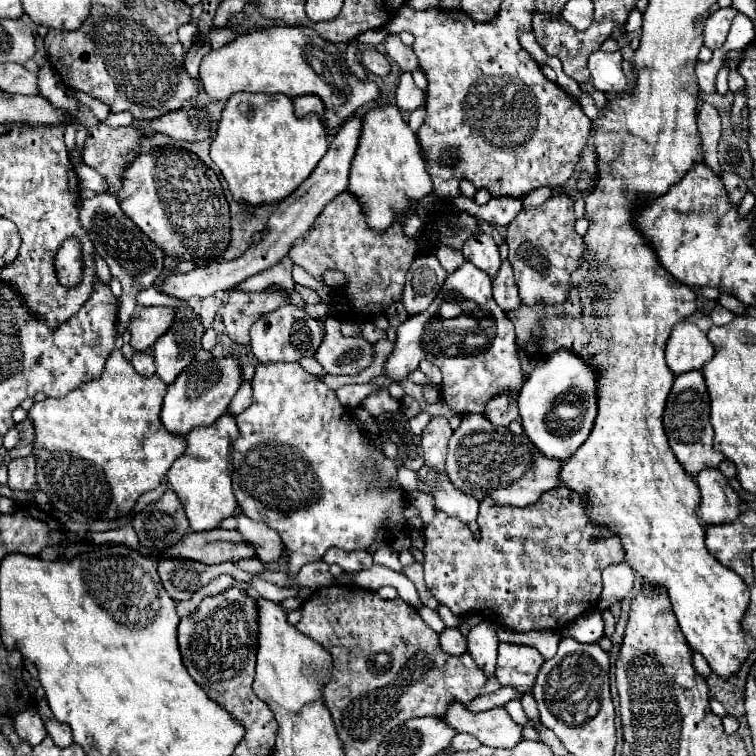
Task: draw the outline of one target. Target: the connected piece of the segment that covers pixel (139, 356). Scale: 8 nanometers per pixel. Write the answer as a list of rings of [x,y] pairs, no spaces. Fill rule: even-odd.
[[[134,353],[134,357],[132,357],[130,363],[132,363],[132,367],[134,367],[140,375],[144,375],[144,377],[152,377],[154,371],[156,371],[154,359],[152,359],[152,355],[148,355],[148,353]]]

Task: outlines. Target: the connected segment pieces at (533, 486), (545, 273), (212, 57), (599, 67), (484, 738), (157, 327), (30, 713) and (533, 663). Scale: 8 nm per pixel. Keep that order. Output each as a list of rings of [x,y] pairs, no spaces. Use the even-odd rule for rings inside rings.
[[[464,415],[462,425],[452,433],[448,443],[446,473],[454,487],[476,499],[494,499],[498,505],[526,507],[544,491],[558,485],[560,461],[542,457],[526,435],[514,435],[508,427],[490,423],[484,415]]]
[[[554,195],[546,203],[520,211],[506,227],[506,243],[510,249],[508,261],[514,269],[514,279],[520,289],[520,299],[526,305],[554,305],[568,297],[570,273],[578,267],[584,251],[582,237],[574,231],[574,209],[568,195]]]
[[[270,25],[236,33],[234,39],[220,49],[212,49],[200,63],[200,85],[218,101],[226,101],[232,93],[282,93],[288,97],[318,95],[326,105],[326,123],[336,127],[358,107],[378,97],[372,81],[358,81],[346,67],[344,57],[334,43],[324,41],[312,27]]]
[[[620,51],[592,53],[588,59],[588,69],[592,75],[594,89],[598,89],[602,93],[620,93],[624,89],[620,79],[626,79],[626,75],[622,71],[622,61],[624,59],[622,59]]]
[[[452,701],[442,715],[446,725],[450,725],[456,733],[468,733],[476,737],[482,745],[488,747],[514,747],[522,735],[520,725],[516,725],[504,707],[496,707],[482,713],[472,713],[464,703]]]
[[[138,307],[130,323],[130,345],[134,351],[152,351],[154,341],[162,337],[174,323],[172,307]]]
[[[28,709],[20,715],[14,717],[14,729],[18,733],[18,737],[22,741],[26,741],[28,745],[38,745],[42,741],[42,737],[46,737],[46,729],[44,723],[40,719],[40,715],[34,709]]]
[[[500,643],[496,679],[500,685],[514,685],[520,693],[528,693],[544,657],[534,647]]]

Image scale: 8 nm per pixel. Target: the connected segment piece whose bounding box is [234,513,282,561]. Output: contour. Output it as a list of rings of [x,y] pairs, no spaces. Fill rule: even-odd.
[[[236,513],[234,517],[238,521],[236,531],[256,549],[260,561],[276,561],[282,555],[282,541],[278,533],[274,533],[274,529],[252,521],[244,513]]]

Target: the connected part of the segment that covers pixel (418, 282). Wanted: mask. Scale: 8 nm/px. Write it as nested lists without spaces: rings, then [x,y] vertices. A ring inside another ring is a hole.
[[[418,255],[410,273],[406,275],[406,287],[402,303],[410,315],[424,313],[442,289],[448,273],[442,269],[434,255]]]

